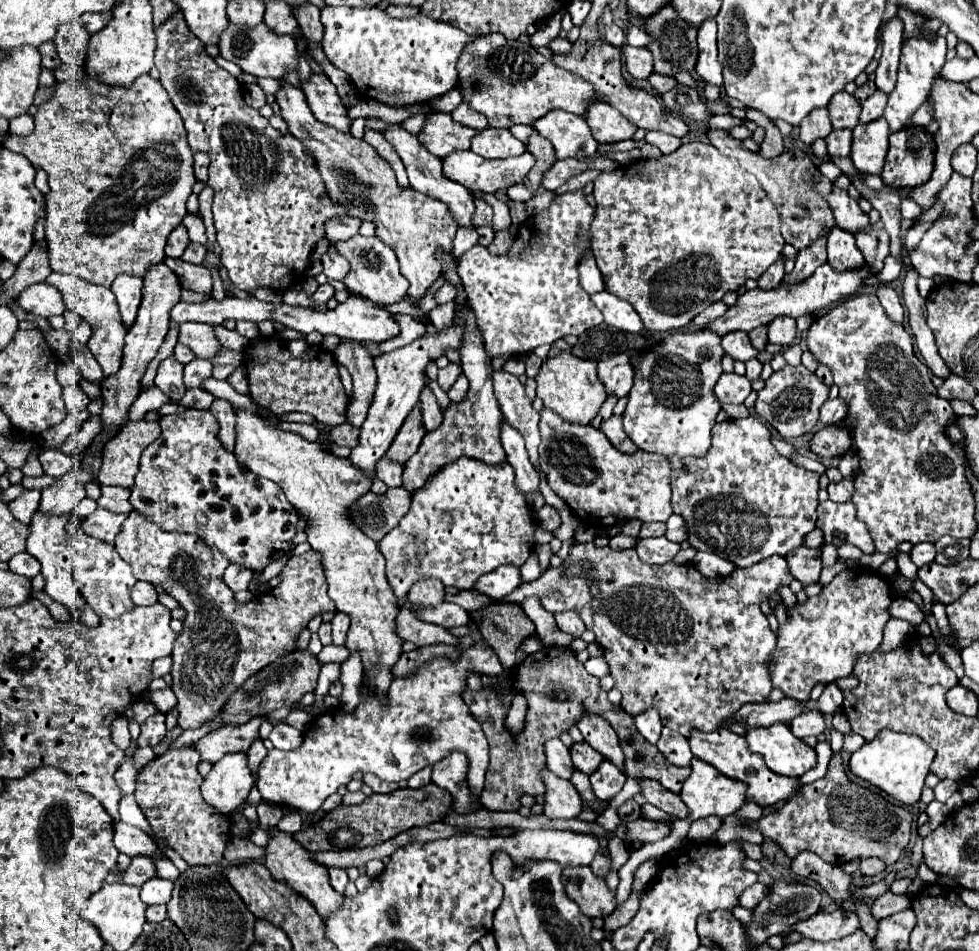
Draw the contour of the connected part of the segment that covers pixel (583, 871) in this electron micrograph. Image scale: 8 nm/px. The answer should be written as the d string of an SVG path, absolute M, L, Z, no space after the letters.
M566 867L564 869L566 893L578 903L582 913L590 919L604 919L616 909L616 895L608 889L604 879L598 879L590 867Z

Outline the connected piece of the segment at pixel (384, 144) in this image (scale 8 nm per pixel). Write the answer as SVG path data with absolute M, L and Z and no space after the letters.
M366 131L366 133L364 133L364 141L370 143L370 145L378 151L378 155L390 163L390 167L392 167L394 173L396 173L398 185L400 185L400 187L402 187L402 185L406 187L406 185L408 185L408 177L406 177L402 159L400 159L398 153L394 151L394 147L390 147L390 143L384 139L384 135L380 135L380 133L376 133L376 131Z

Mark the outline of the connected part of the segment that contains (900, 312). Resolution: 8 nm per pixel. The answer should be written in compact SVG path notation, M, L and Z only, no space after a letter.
M880 285L878 291L876 291L878 299L880 299L880 305L884 307L884 311L888 313L888 317L894 321L894 323L902 323L904 319L904 309L900 305L900 299L896 295L896 291L888 285Z

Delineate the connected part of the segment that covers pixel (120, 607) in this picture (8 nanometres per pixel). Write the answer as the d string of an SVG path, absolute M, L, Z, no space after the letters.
M78 515L70 517L68 533L72 537L70 545L76 549L74 583L76 583L76 589L82 593L82 597L86 599L86 603L92 605L100 617L118 617L118 615L130 611L134 607L134 603L130 601L130 589L136 583L130 565L118 557L112 543L104 543L104 541L98 541L94 537L82 533Z

